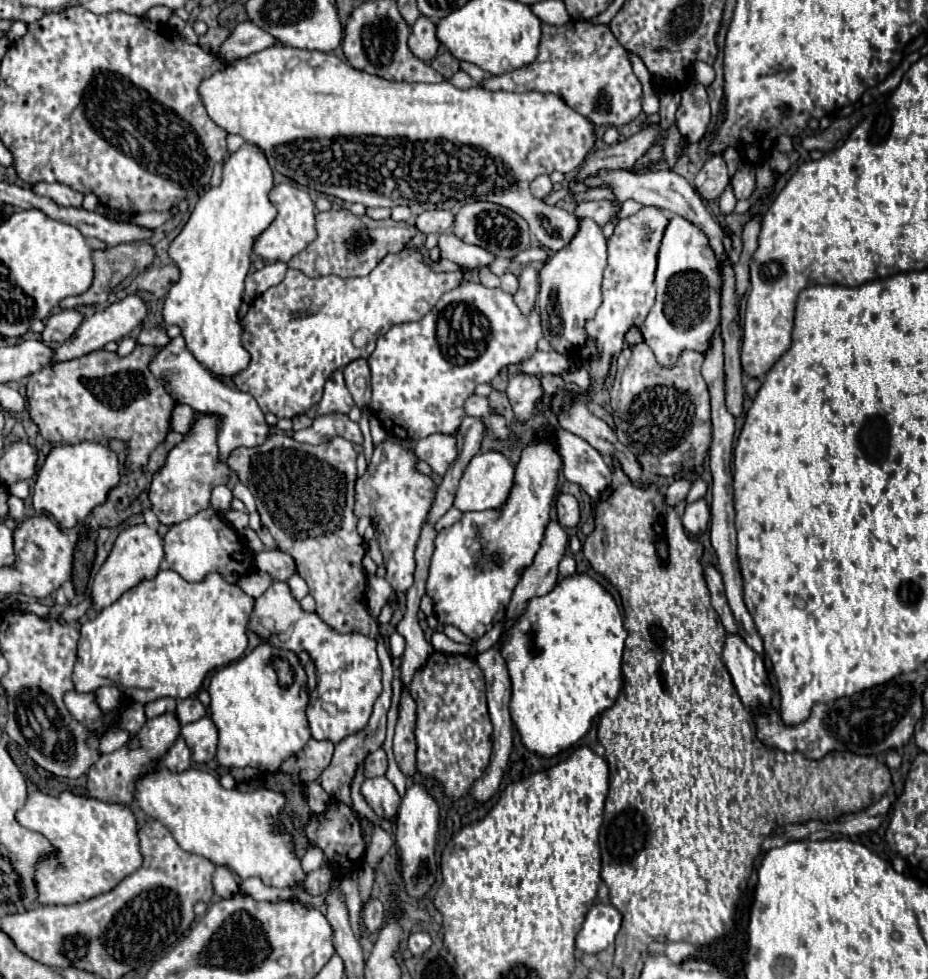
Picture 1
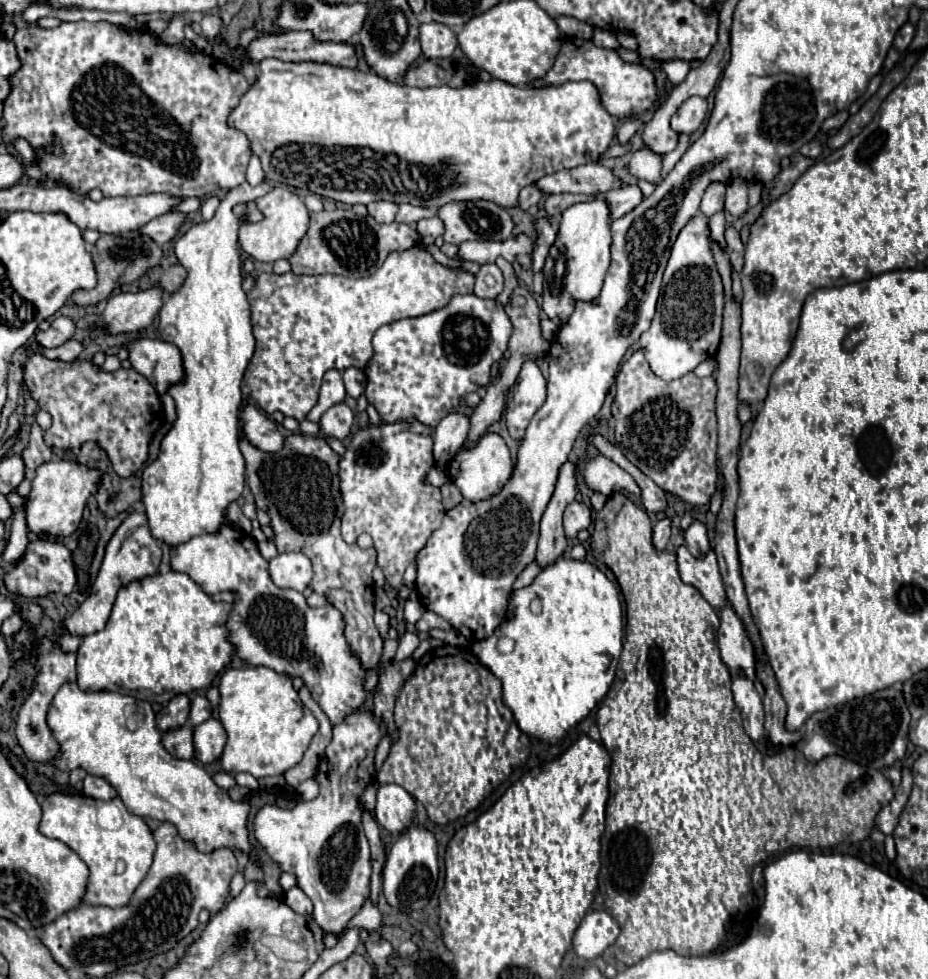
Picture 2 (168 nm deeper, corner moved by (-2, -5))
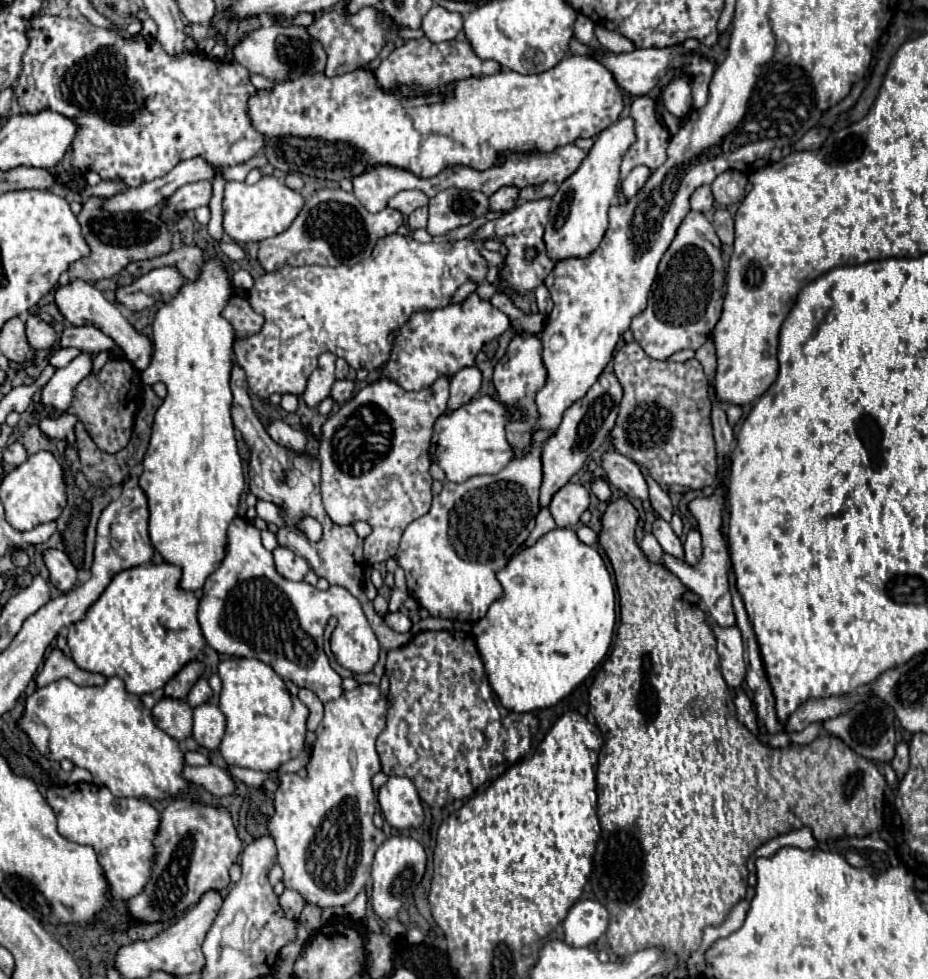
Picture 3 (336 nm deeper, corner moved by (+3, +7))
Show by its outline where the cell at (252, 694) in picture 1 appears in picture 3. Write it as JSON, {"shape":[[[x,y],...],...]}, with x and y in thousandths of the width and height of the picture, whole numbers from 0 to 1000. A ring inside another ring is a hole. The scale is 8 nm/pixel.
{"shape":[[[252,672],[235,680],[235,691],[239,693],[237,725],[246,737],[237,770],[246,782],[295,789],[328,766],[332,723],[308,705],[306,695],[289,678]]]}

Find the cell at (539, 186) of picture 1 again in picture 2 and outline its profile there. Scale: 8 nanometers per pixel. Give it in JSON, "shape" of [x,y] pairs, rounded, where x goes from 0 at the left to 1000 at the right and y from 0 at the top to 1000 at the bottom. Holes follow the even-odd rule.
{"shape":[[[579,188],[566,190],[566,192],[561,194],[561,198],[559,198],[559,212],[561,212],[561,215],[570,215],[572,210],[581,208],[585,200],[587,200],[587,198],[585,198],[585,194],[583,194]]]}

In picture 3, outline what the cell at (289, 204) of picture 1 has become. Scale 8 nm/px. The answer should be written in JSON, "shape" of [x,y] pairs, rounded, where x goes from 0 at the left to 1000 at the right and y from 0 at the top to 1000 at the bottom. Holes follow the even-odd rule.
{"shape":[[[284,180],[274,190],[267,190],[265,186],[246,186],[244,198],[239,204],[239,217],[241,217],[239,231],[241,231],[241,237],[256,249],[280,247],[284,243],[306,237],[317,227],[325,210],[328,210],[325,198],[310,192],[295,180]]]}

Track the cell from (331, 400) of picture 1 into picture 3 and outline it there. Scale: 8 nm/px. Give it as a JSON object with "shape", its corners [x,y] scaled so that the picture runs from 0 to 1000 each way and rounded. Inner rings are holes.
{"shape":[[[349,360],[343,368],[343,376],[334,382],[332,386],[332,394],[328,398],[328,411],[332,415],[343,415],[358,398],[358,392],[362,390],[360,386],[360,370],[362,364],[356,360]]]}

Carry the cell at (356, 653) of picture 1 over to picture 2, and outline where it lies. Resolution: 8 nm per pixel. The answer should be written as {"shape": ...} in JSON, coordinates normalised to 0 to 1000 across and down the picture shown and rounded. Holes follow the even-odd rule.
{"shape":[[[238,535],[234,543],[208,547],[186,558],[184,580],[202,586],[221,607],[230,607],[230,603],[253,603],[258,613],[251,617],[245,641],[249,644],[249,656],[253,656],[258,672],[273,680],[290,680],[314,693],[324,691],[337,715],[355,731],[359,742],[367,740],[400,711],[400,707],[393,705],[395,686],[370,650],[370,631],[365,623],[357,617],[333,621],[327,607],[298,601],[288,586],[288,572],[283,572],[275,552],[262,541]]]}

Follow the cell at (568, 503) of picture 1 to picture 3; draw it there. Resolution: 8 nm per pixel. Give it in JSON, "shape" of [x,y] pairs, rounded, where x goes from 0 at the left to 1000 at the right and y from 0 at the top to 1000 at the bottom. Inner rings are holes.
{"shape":[[[612,492],[597,507],[591,517],[599,537],[619,539],[625,533],[625,527],[636,517],[636,505],[627,494]]]}

